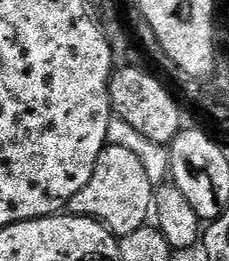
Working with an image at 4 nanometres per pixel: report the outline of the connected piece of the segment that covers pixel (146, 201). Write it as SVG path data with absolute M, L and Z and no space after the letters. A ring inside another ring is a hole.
M107 144L98 155L98 163L94 163L94 175L90 175L90 183L70 199L66 207L73 217L89 217L101 221L116 238L130 235L130 231L145 228L147 219L154 209L154 183L150 175L146 175L146 167L142 167L142 159L134 155L134 151L126 151L126 147Z

